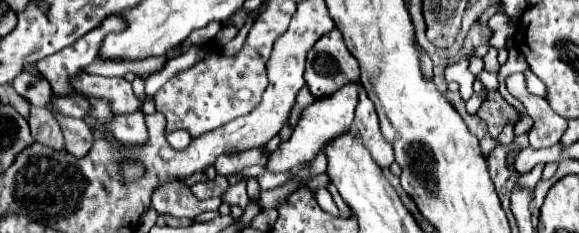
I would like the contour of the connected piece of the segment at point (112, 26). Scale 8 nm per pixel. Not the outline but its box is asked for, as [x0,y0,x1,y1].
[36,17,124,95]

